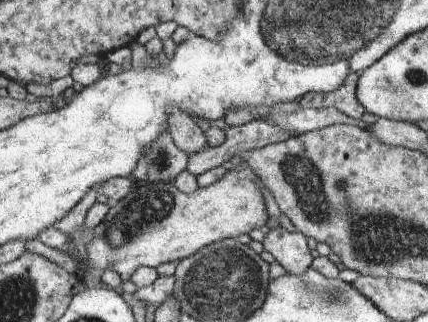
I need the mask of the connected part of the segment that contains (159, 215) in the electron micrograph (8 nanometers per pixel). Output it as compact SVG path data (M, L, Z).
M236 161L230 163L226 173L218 182L210 186L199 186L198 191L191 194L180 191L175 180L148 182L118 201L110 208L110 217L93 229L93 239L86 247L86 264L90 268L102 269L102 271L112 267L119 274L120 286L122 286L142 266L157 268L165 263L192 257L207 246L218 244L225 239L249 235L255 229L265 231L265 228L269 227L271 217L268 216L264 195L256 183L258 179L260 180L260 177L254 173L248 161L246 163Z

